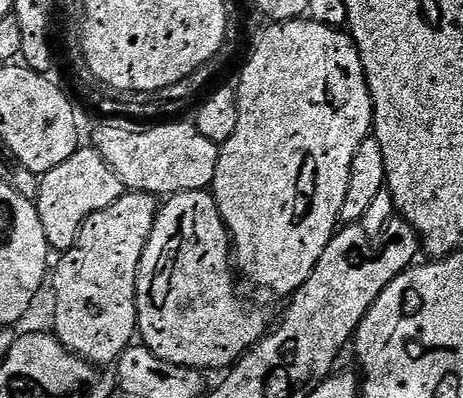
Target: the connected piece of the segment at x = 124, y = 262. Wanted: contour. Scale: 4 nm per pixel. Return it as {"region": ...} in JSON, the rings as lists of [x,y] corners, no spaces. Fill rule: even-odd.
{"region":[[[134,191],[124,192],[121,199],[117,199],[117,203],[113,203],[109,207],[105,207],[105,211],[97,211],[94,215],[84,223],[83,228],[79,230],[79,238],[75,241],[75,248],[66,250],[62,254],[63,257],[59,261],[59,266],[54,266],[53,281],[55,277],[55,329],[54,336],[59,338],[59,342],[64,345],[70,353],[76,353],[79,357],[84,357],[87,361],[94,363],[99,367],[107,367],[107,364],[118,362],[119,356],[136,340],[137,322],[139,320],[139,310],[137,308],[137,290],[139,288],[139,264],[141,263],[141,255],[145,251],[145,247],[151,238],[153,231],[153,223],[155,217],[159,213],[160,202],[156,200],[152,194],[136,193]]]}

